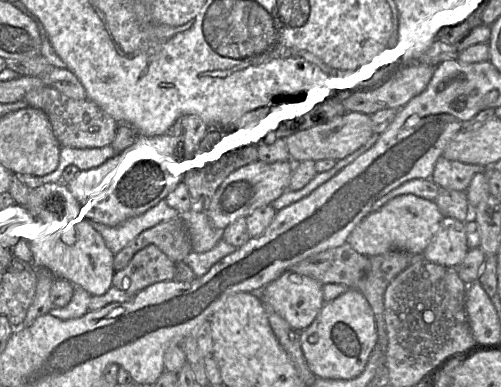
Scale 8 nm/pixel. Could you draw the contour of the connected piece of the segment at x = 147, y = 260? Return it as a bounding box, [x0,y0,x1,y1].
[112,245,175,294]

